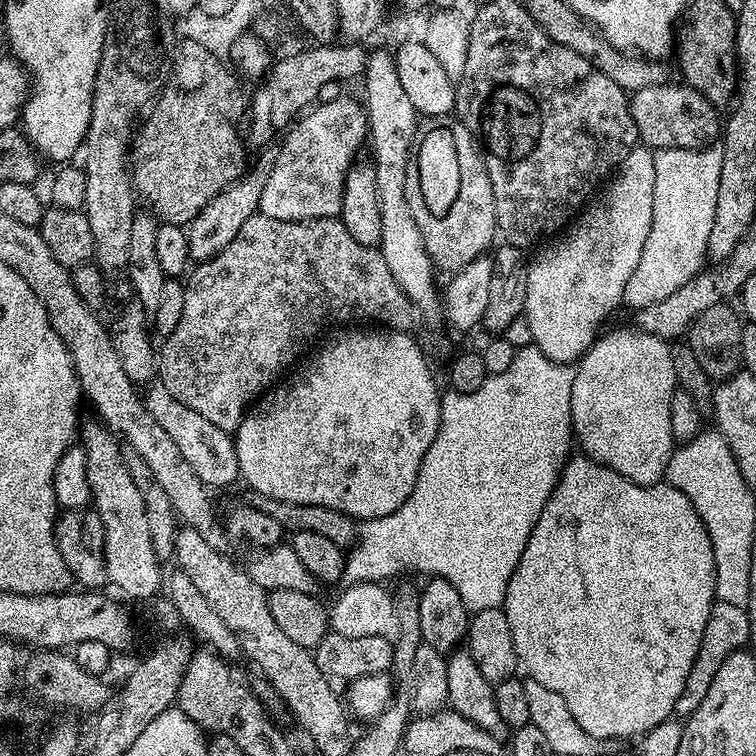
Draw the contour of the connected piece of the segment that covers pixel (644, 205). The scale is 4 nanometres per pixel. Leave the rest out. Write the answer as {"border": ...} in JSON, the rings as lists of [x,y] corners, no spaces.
{"border":[[[647,146],[632,148],[630,154],[626,154],[626,158],[620,163],[615,175],[607,181],[603,191],[575,217],[574,223],[565,227],[555,238],[549,239],[539,249],[541,252],[536,257],[534,255],[531,257],[526,278],[526,306],[523,319],[528,320],[528,332],[532,335],[529,336],[531,343],[535,344],[538,350],[542,350],[546,358],[554,362],[571,365],[579,361],[589,346],[601,335],[605,327],[604,319],[616,307],[624,304],[626,282],[630,282],[630,274],[634,274],[638,258],[642,258],[642,246],[646,246],[646,238],[652,225],[654,206],[652,153],[653,149]]]}

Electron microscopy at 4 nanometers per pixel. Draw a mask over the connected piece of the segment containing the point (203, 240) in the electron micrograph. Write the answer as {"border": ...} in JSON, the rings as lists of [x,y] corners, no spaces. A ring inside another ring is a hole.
{"border":[[[264,150],[259,154],[261,154],[260,161],[253,168],[251,165],[242,178],[237,178],[232,185],[222,190],[222,194],[218,194],[210,202],[206,202],[206,206],[202,206],[200,213],[193,218],[191,224],[187,225],[186,247],[189,257],[193,261],[208,260],[222,250],[226,250],[226,246],[230,246],[230,242],[234,242],[242,222],[257,215],[260,195],[270,178],[270,170],[276,161],[275,151]]]}

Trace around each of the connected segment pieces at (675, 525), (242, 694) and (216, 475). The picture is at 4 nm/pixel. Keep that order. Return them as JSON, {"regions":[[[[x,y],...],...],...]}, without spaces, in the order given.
{"regions":[[[[576,454],[565,464],[560,481],[554,486],[546,506],[542,506],[542,514],[538,514],[530,542],[526,542],[526,550],[522,550],[522,558],[510,578],[502,607],[510,622],[510,634],[514,634],[514,650],[519,667],[523,671],[525,668],[531,680],[546,686],[546,690],[562,694],[562,702],[566,702],[570,714],[574,714],[574,722],[578,722],[586,734],[599,740],[623,742],[627,736],[643,737],[644,733],[675,713],[678,694],[682,694],[682,686],[686,686],[686,677],[690,674],[690,666],[694,666],[698,646],[702,646],[702,634],[716,601],[714,546],[690,498],[666,482],[635,484],[622,474],[589,460],[587,456]]],[[[196,650],[192,653],[185,676],[182,678],[178,707],[204,729],[205,733],[225,736],[228,728],[272,728],[277,721],[264,709],[264,704],[232,673],[227,659],[221,658],[211,650]]],[[[153,382],[147,385],[144,404],[158,422],[158,426],[162,426],[162,430],[166,430],[170,438],[174,438],[182,458],[190,462],[194,474],[198,474],[198,478],[205,486],[215,490],[215,488],[224,488],[227,484],[237,483],[240,475],[238,454],[235,439],[229,433],[218,430],[218,426],[202,418],[198,410],[190,410],[190,406],[182,406],[182,402],[178,402],[178,398],[174,398],[174,394],[170,394],[170,390],[166,390],[166,386],[162,383]]]]}

